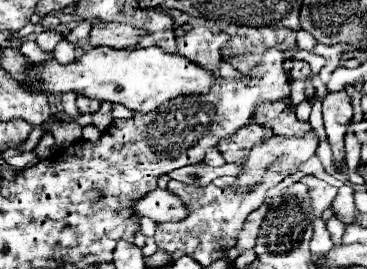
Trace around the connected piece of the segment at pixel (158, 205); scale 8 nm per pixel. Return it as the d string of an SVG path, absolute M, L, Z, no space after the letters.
M162 188L152 190L150 194L146 194L144 198L140 198L134 204L134 210L138 216L148 216L154 222L180 222L188 216L188 208L184 206L184 202Z

